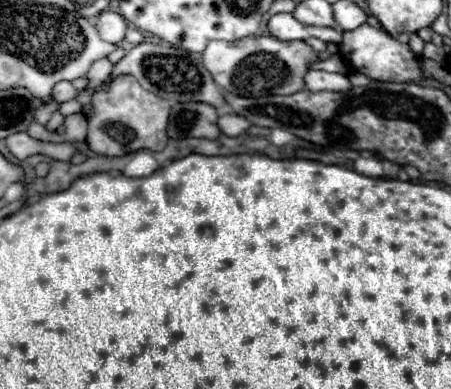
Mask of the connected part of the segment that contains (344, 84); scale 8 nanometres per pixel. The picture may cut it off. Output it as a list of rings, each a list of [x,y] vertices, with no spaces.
[[[308,71],[306,73],[306,87],[310,91],[336,91],[336,93],[346,93],[346,91],[352,89],[352,83],[342,73]]]

